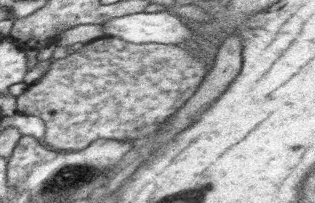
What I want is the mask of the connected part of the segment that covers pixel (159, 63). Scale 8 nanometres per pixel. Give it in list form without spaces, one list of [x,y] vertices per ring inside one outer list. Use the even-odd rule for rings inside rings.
[[[115,36],[93,38],[91,42],[85,43],[78,51],[71,52],[65,58],[55,59],[50,63],[48,71],[38,80],[37,84],[28,85],[25,91],[16,97],[16,112],[37,116],[44,120],[47,129],[44,135],[45,144],[49,144],[50,149],[56,150],[78,150],[84,149],[88,144],[93,144],[94,140],[118,140],[125,139],[137,140],[143,142],[150,136],[155,135],[167,120],[175,114],[195,93],[198,85],[209,72],[209,65],[203,61],[204,55],[199,52],[192,52],[189,48],[177,47],[177,45],[161,43],[133,44],[125,42]]]

